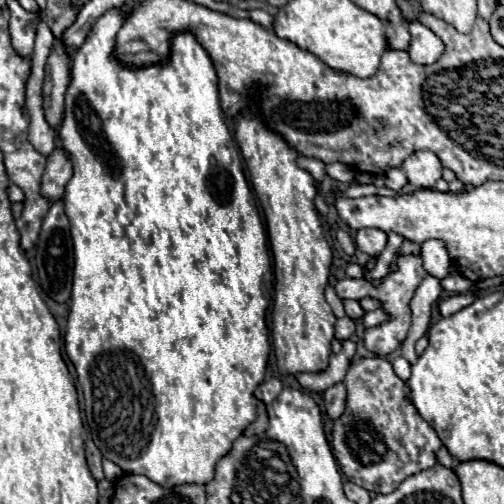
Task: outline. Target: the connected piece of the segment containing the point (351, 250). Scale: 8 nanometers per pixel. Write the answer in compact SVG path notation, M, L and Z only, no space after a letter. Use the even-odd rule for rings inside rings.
M338 228L336 231L336 239L346 254L349 256L354 255L356 251L356 245L348 233Z

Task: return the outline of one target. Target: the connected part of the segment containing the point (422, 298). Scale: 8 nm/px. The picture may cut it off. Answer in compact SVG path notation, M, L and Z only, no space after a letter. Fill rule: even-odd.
M428 276L424 278L424 282L418 286L418 290L414 292L414 298L410 302L410 308L412 308L412 328L406 336L406 340L402 342L402 356L414 364L418 360L416 352L414 352L414 344L420 336L426 334L428 326L430 326L430 320L432 320L432 312L436 308L436 302L442 294L442 286L440 286L440 280L434 278L434 276Z

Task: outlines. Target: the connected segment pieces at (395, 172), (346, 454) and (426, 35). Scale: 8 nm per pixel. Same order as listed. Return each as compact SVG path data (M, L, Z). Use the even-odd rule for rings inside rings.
M400 168L388 170L386 176L384 176L384 180L386 180L386 186L392 188L392 190L400 190L400 186L404 186L408 182L406 176L404 176L404 172L400 172Z
M376 356L376 358L354 360L348 368L344 384L348 388L348 400L346 400L344 414L334 422L334 428L332 428L332 450L334 450L334 458L340 464L342 474L350 482L360 484L368 492L390 494L406 478L436 464L436 452L440 450L442 442L436 430L418 414L412 400L408 398L406 382L396 376L396 372L392 370L392 364L386 358Z
M418 20L410 22L410 36L412 40L406 52L414 64L434 64L442 56L442 40L432 30L422 26Z

